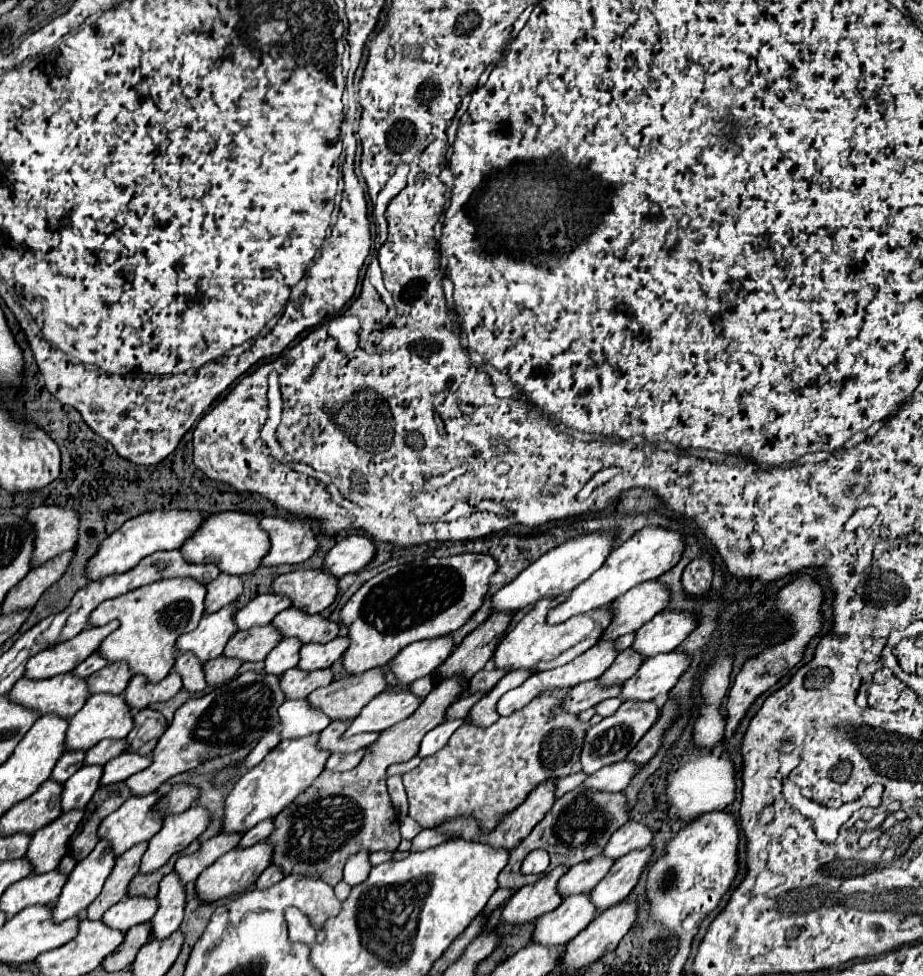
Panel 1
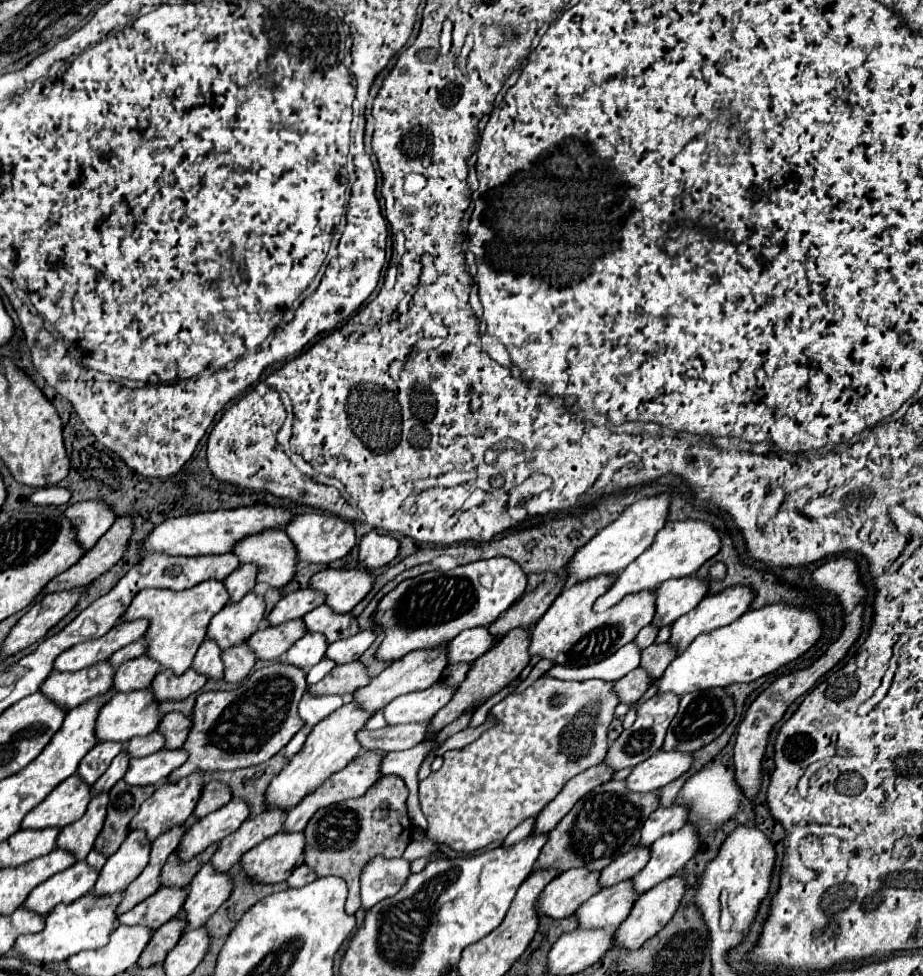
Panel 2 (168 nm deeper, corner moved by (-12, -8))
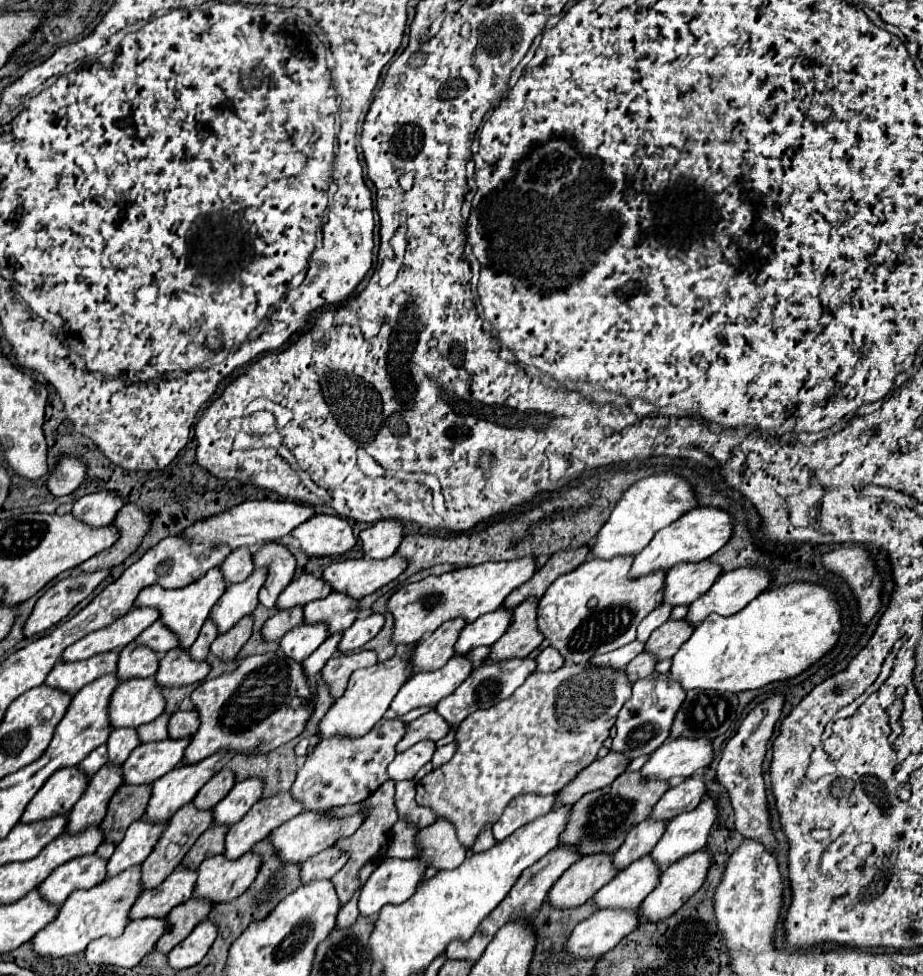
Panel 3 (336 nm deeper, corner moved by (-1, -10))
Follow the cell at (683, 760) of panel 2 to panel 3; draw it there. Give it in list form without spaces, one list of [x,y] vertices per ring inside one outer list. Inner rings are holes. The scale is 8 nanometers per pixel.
[[[675,739],[663,743],[641,767],[647,781],[669,781],[673,777],[691,777],[697,769],[707,767],[713,759],[711,741],[707,739]]]

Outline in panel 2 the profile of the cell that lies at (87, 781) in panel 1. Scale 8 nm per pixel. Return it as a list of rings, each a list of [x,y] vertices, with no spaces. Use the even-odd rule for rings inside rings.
[[[122,749],[122,751],[114,757],[112,765],[108,767],[108,771],[96,781],[96,785],[92,785],[92,793],[96,795],[96,793],[102,793],[102,791],[110,791],[110,787],[116,785],[116,783],[124,777],[124,773],[126,773],[126,769],[128,769],[128,761],[130,761],[130,757],[128,757],[126,749]]]

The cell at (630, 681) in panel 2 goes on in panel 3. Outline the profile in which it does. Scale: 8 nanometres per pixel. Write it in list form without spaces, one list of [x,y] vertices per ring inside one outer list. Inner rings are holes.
[[[639,653],[627,667],[625,667],[625,677],[629,679],[629,683],[633,685],[635,681],[639,681],[639,679],[645,679],[645,677],[649,677],[653,671],[655,671],[655,657],[653,655],[649,655],[649,653]]]

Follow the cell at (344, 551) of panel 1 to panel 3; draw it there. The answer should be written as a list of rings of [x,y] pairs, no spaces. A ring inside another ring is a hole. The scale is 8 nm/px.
[[[393,519],[377,521],[375,525],[361,531],[359,539],[361,539],[363,557],[385,559],[397,551],[403,539],[403,527],[399,525],[399,521]]]

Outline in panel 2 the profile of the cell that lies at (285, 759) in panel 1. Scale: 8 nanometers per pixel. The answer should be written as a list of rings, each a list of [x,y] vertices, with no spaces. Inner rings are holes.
[[[352,701],[352,703],[344,703],[340,709],[336,709],[332,715],[328,715],[324,721],[320,721],[308,735],[302,751],[296,753],[294,759],[288,761],[284,771],[280,775],[276,775],[270,783],[270,787],[266,789],[268,809],[278,807],[278,809],[286,811],[286,809],[294,807],[296,803],[300,803],[300,799],[304,799],[304,795],[308,795],[324,779],[328,779],[328,775],[346,767],[362,749],[356,739],[356,733],[364,729],[364,725],[370,717],[372,717],[372,713],[364,711],[358,703]]]

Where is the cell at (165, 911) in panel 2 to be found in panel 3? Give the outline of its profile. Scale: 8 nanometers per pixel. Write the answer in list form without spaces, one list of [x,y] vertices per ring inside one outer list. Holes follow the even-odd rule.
[[[177,867],[157,889],[143,891],[129,911],[129,919],[143,919],[143,917],[165,917],[173,907],[181,905],[183,901],[193,897],[197,873],[185,867]]]

